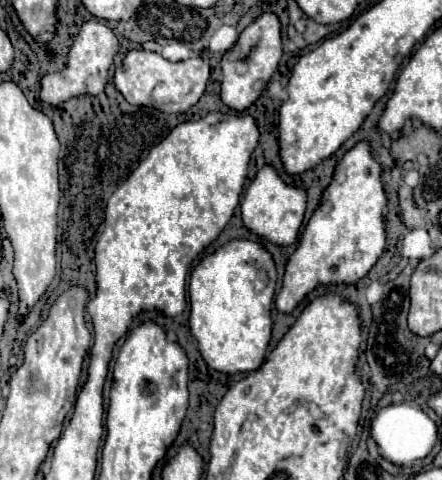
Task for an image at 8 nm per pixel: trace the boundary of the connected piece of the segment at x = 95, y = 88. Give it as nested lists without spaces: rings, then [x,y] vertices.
[[[91,20],[91,22],[85,22],[79,30],[79,36],[75,40],[75,44],[71,46],[69,50],[69,64],[63,72],[57,72],[57,74],[49,74],[49,76],[43,76],[41,78],[41,90],[39,90],[39,100],[45,102],[45,104],[51,104],[51,106],[57,106],[73,96],[83,96],[83,94],[101,94],[103,88],[105,88],[105,82],[107,82],[107,70],[113,62],[113,56],[115,56],[115,50],[119,48],[119,42],[113,34],[111,28],[107,28],[105,24],[97,22],[97,20]]]

